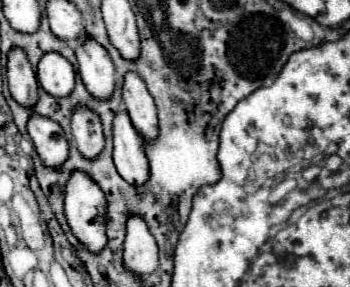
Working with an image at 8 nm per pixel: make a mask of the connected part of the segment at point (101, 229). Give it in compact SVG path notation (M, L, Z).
M75 170L65 184L65 216L73 234L93 252L107 244L105 236L107 200L89 174Z

